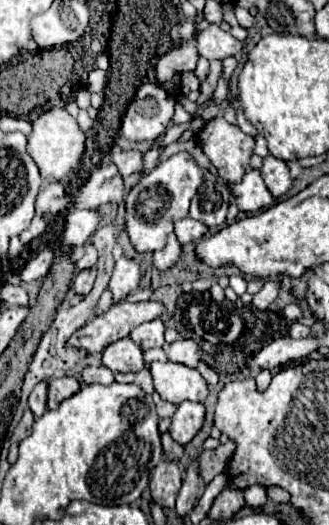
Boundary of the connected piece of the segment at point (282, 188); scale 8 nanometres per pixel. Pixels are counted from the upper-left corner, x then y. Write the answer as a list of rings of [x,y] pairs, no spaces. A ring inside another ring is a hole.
[[[273,155],[265,157],[263,167],[261,167],[261,175],[263,175],[263,181],[265,181],[267,189],[271,191],[271,195],[275,199],[285,195],[291,189],[291,185],[293,185],[293,179],[289,175],[287,163],[281,161],[281,159],[275,159]]]

